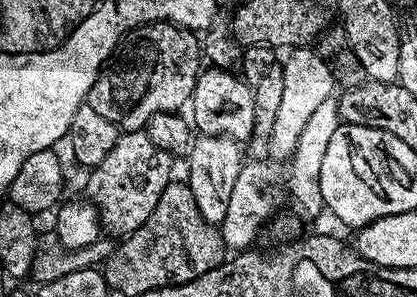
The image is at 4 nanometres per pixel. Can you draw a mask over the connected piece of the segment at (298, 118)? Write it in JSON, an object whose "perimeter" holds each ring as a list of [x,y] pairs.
{"perimeter":[[[305,45],[287,52],[288,60],[283,60],[283,92],[279,102],[278,115],[272,130],[270,130],[267,154],[276,159],[291,160],[294,149],[298,145],[298,137],[302,137],[302,129],[306,120],[317,110],[322,101],[333,98],[334,84],[330,69],[326,69],[326,61],[318,57],[318,53],[311,46]]]}

